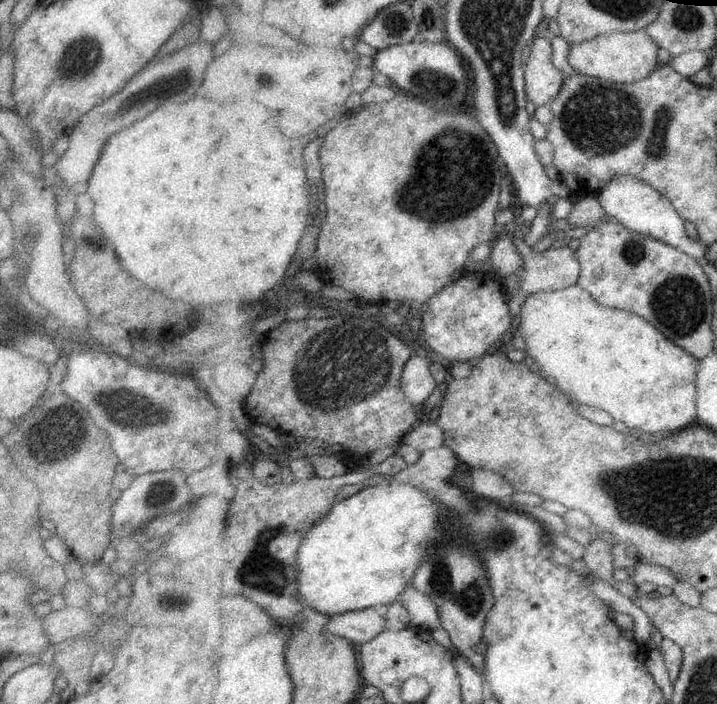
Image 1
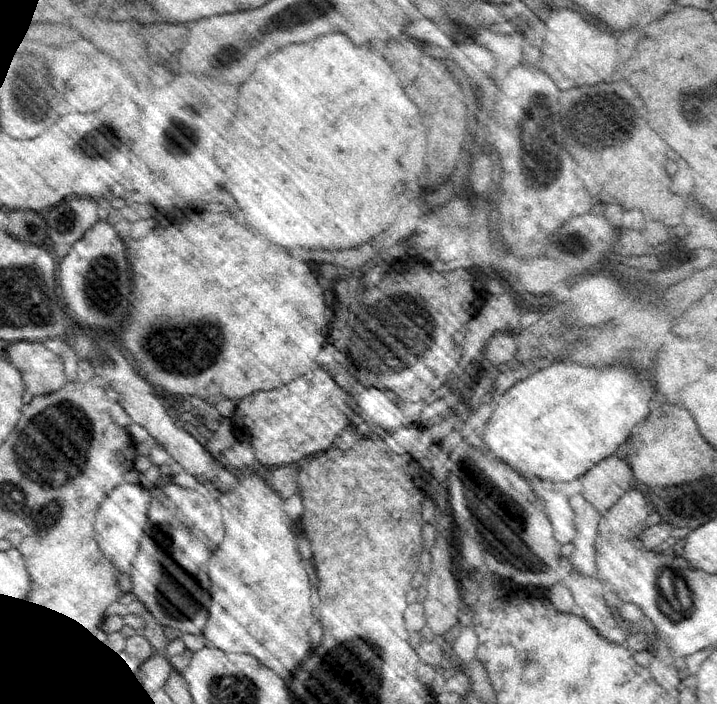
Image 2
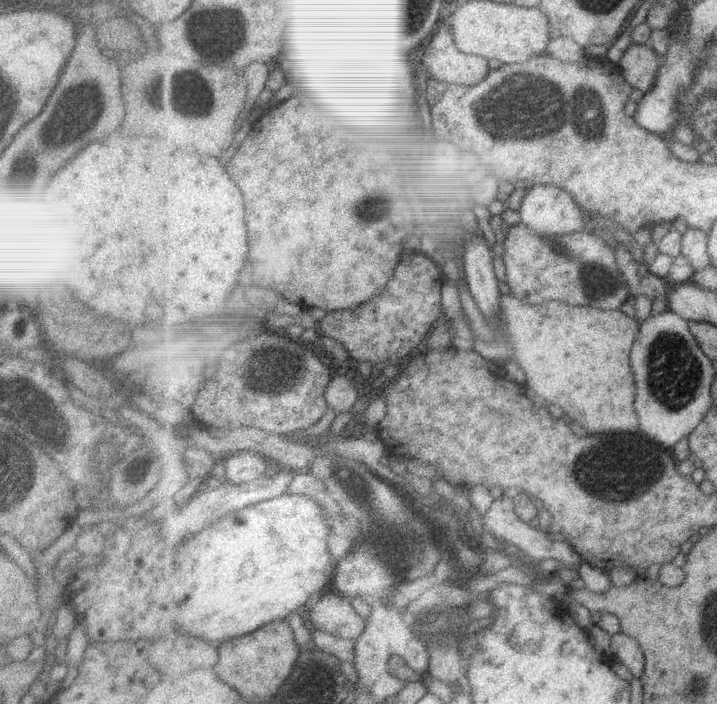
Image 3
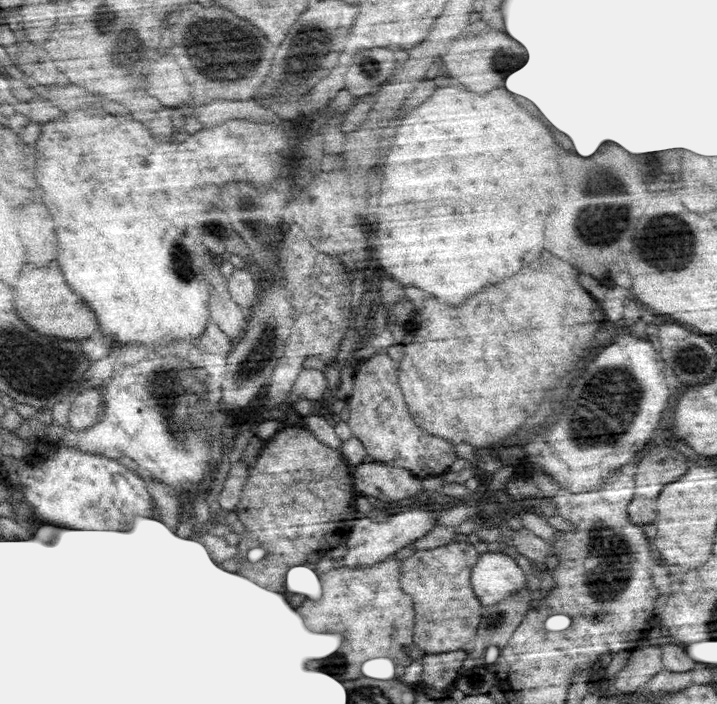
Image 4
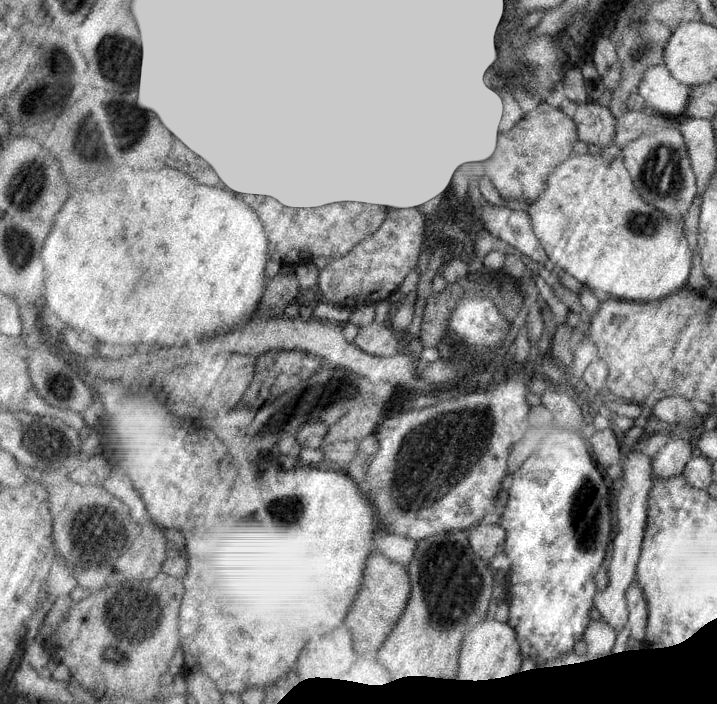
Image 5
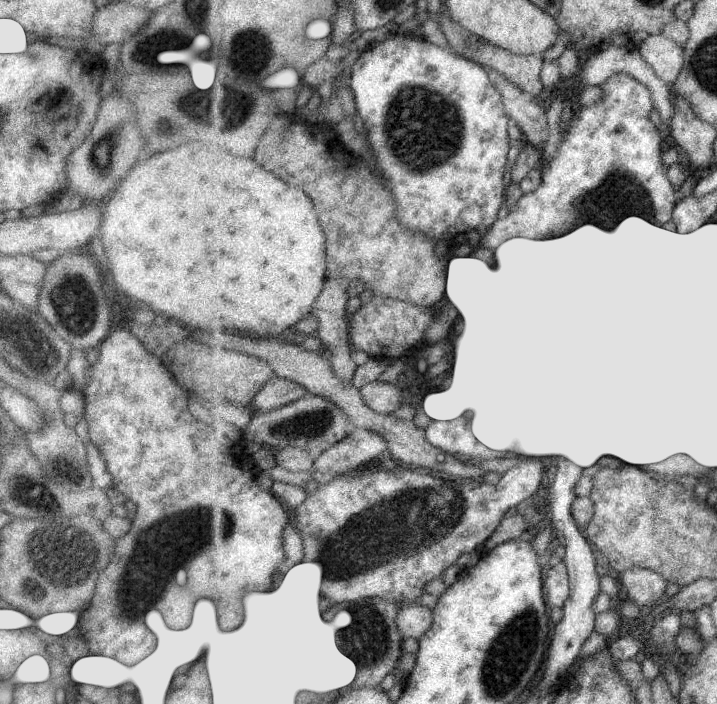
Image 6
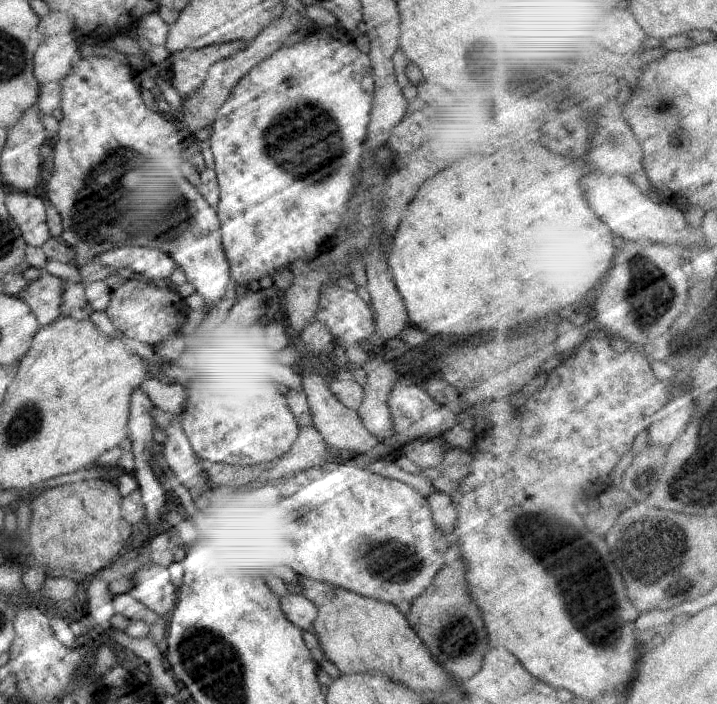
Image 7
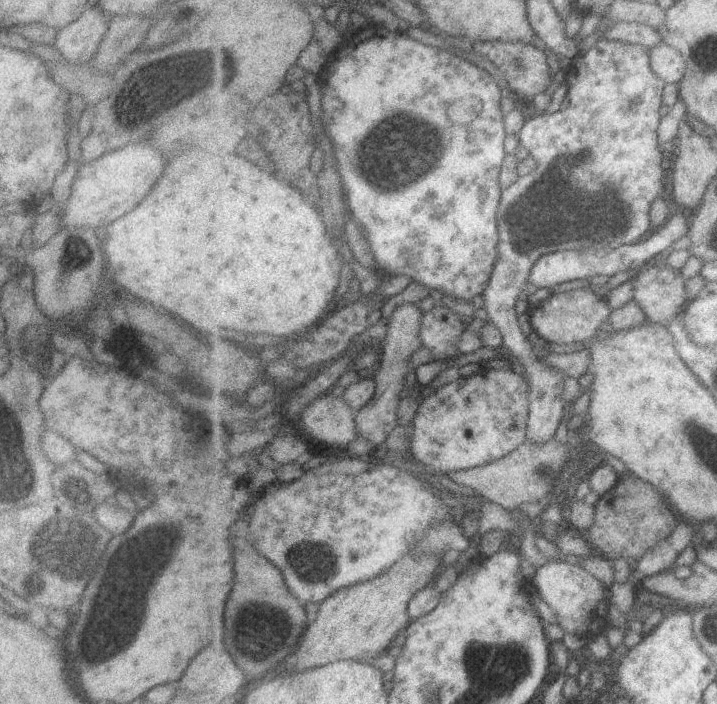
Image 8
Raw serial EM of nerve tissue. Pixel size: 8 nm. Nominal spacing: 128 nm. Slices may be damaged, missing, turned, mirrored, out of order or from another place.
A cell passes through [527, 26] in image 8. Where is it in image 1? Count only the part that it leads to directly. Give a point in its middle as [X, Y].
[628, 57]

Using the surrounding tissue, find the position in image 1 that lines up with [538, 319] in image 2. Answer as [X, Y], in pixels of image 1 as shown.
[256, 481]

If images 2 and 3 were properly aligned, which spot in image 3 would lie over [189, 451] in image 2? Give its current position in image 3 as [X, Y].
[470, 234]

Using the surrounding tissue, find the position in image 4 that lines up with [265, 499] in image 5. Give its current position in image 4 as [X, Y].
[200, 224]

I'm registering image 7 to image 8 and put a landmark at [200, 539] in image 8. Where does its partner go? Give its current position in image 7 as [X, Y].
[516, 539]

